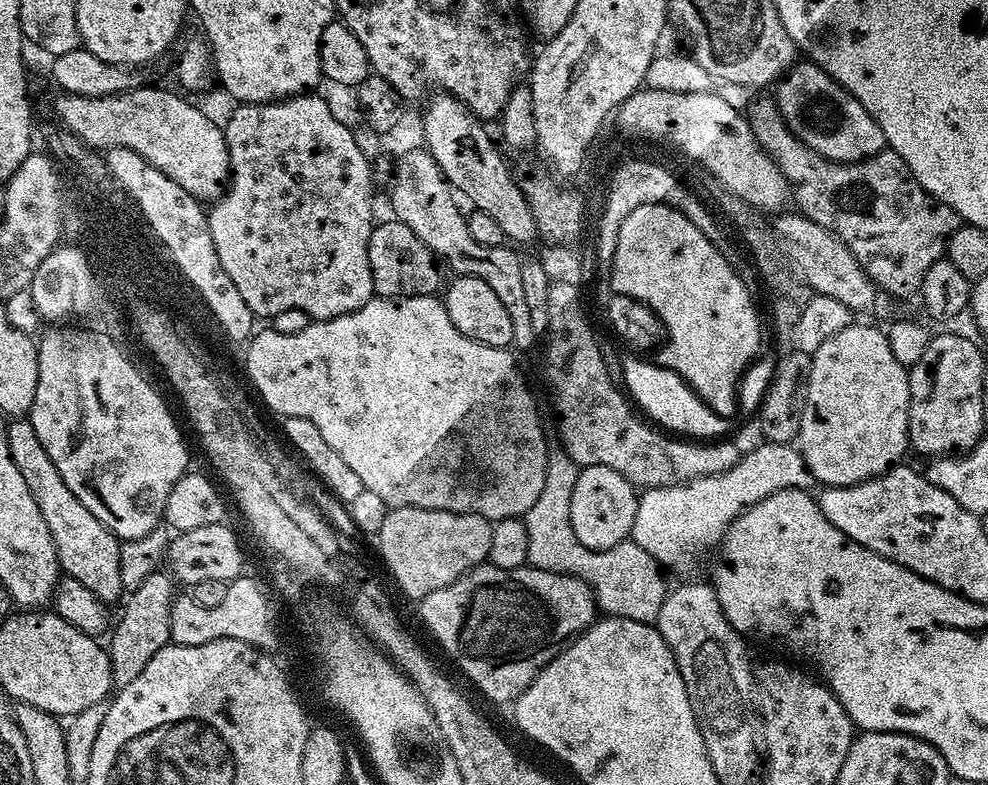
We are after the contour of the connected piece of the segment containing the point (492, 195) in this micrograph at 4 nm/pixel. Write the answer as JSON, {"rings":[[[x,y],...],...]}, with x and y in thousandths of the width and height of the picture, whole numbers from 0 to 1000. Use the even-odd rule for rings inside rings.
{"rings":[[[441,120],[429,143],[428,182],[439,206],[443,206],[454,236],[465,248],[467,245],[481,269],[496,273],[496,278],[508,288],[511,307],[522,313],[534,311],[545,301],[540,273],[529,238],[518,225],[509,196],[502,190],[497,171],[490,163],[493,163],[491,154],[481,148],[463,122]]]}

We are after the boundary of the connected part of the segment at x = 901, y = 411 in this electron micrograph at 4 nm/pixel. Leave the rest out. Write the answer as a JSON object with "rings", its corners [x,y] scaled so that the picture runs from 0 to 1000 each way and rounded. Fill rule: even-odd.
{"rings":[[[863,410],[856,420],[844,425],[844,431],[839,431],[828,441],[826,448],[821,450],[822,465],[820,466],[820,482],[818,483],[818,496],[814,508],[814,521],[812,522],[812,543],[808,557],[808,569],[816,594],[820,599],[823,613],[827,618],[840,622],[851,622],[852,619],[864,619],[878,611],[884,611],[887,606],[892,606],[895,601],[901,600],[916,585],[915,575],[920,575],[919,563],[919,470],[915,469],[905,451],[901,451],[901,436],[894,422],[882,418],[879,413]]]}

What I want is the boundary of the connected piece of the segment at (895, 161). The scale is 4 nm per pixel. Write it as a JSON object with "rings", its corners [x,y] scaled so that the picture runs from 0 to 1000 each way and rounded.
{"rings":[[[781,125],[762,126],[756,139],[755,152],[763,176],[798,228],[800,250],[804,260],[806,255],[805,264],[810,274],[844,297],[860,318],[860,324],[864,324],[868,339],[872,339],[874,348],[886,359],[891,371],[898,372],[904,380],[926,378],[933,364],[933,354],[937,354],[937,344],[941,344],[941,339],[945,339],[945,334],[949,334],[959,322],[960,306],[974,284],[972,274],[962,262],[944,252],[932,237],[929,227],[921,222],[921,211],[913,206],[908,194],[896,191],[863,209],[849,209],[832,201],[832,196],[820,191],[820,186],[816,186],[801,168]]]}

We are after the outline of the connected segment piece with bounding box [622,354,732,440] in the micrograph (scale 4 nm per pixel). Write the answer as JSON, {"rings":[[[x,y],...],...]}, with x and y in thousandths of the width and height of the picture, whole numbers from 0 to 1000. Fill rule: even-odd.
{"rings":[[[644,451],[639,452],[633,456],[630,466],[635,492],[633,496],[641,513],[646,520],[648,517],[663,541],[673,549],[706,561],[723,561],[737,553],[740,534],[727,529],[725,524],[715,517],[709,504],[688,479],[657,457]]]}

